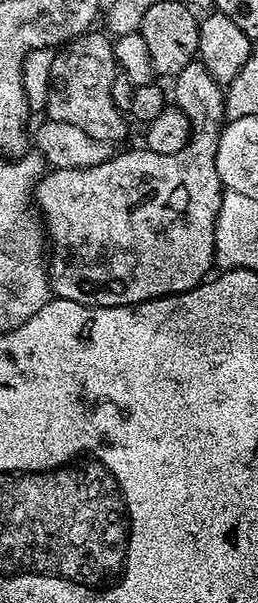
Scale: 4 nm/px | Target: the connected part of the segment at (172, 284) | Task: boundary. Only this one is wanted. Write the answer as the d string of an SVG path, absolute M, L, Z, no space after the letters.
M201 60L189 62L179 74L173 75L174 94L172 90L172 102L179 110L184 112L184 116L190 125L190 141L186 143L185 148L175 154L151 154L130 150L127 154L118 154L111 162L95 161L92 166L81 166L64 170L54 168L43 173L39 178L37 186L32 191L33 201L38 201L38 210L41 221L44 223L45 233L48 235L48 246L54 249L54 255L48 258L48 286L57 297L64 300L79 302L85 306L134 306L138 302L146 302L149 298L164 298L172 294L183 294L186 290L191 290L197 286L211 273L210 265L215 265L214 256L214 233L216 232L216 220L220 212L220 204L224 187L220 176L216 172L216 152L218 151L218 141L222 135L222 127L227 121L226 117L226 99L224 97L223 83L217 82L204 68Z

